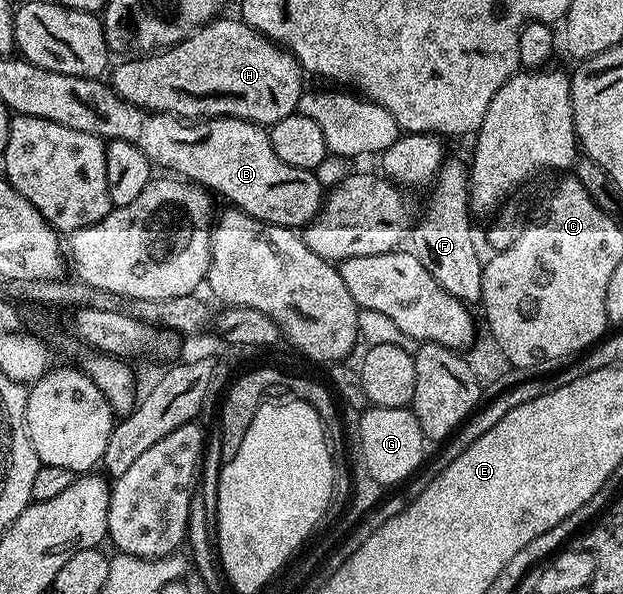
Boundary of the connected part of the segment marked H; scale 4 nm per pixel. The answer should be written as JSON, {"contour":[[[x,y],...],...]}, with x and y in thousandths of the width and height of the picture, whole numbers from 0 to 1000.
{"contour":[[[356,30],[321,44],[311,57],[302,57],[281,77],[266,79],[260,88],[212,96],[217,98],[212,104],[197,104],[185,120],[180,116],[175,145],[183,162],[223,185],[279,192],[294,202],[331,202],[363,195],[408,205],[424,215],[433,215],[457,195],[475,190],[480,160],[490,148],[490,125],[472,94],[411,57],[388,35],[369,37],[368,32]]]}

